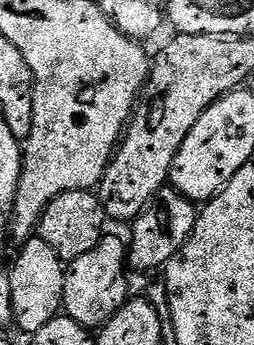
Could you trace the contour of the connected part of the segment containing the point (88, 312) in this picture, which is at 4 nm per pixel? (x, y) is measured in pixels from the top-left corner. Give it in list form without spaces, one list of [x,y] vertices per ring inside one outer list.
[[[111,233],[104,234],[96,247],[68,264],[63,288],[63,309],[78,325],[99,329],[129,299],[128,287],[121,275],[126,270],[129,251],[126,240]]]

